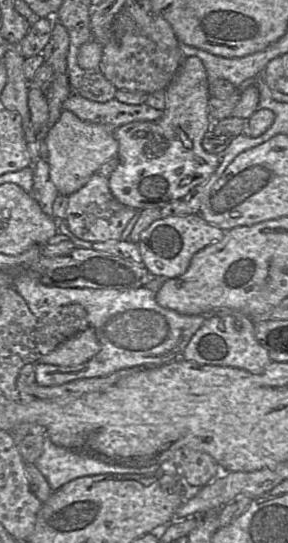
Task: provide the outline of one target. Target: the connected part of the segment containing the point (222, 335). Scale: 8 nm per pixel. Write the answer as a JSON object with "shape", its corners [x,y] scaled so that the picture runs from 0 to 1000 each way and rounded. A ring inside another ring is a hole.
{"shape":[[[813,575],[799,580],[719,582],[639,643],[632,661],[688,670],[819,676],[878,689],[910,687],[944,665],[927,645],[892,628],[885,595],[858,580]]]}

